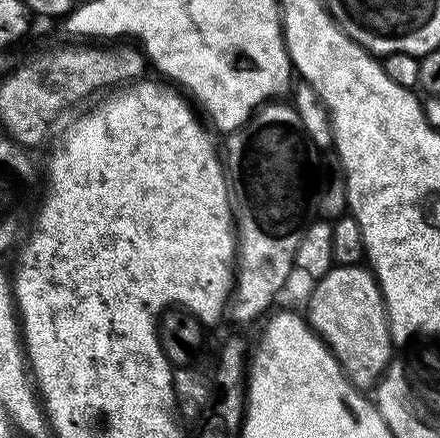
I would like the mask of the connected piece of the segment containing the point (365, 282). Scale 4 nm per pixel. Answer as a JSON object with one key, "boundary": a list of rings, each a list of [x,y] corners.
{"boundary":[[[335,264],[323,278],[313,283],[314,291],[306,302],[304,317],[336,356],[348,380],[366,392],[377,386],[382,374],[392,364],[396,343],[390,338],[390,326],[378,279],[365,265]]]}

